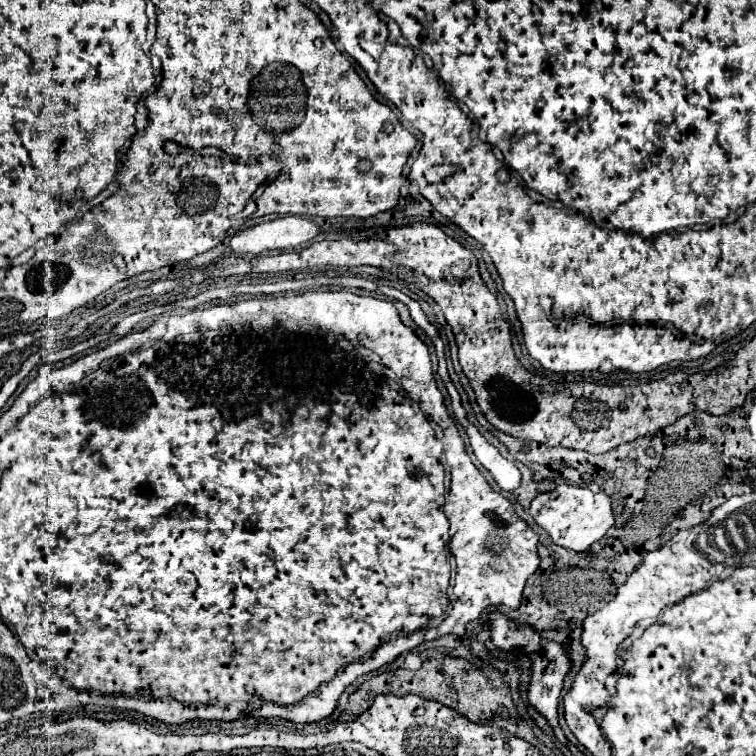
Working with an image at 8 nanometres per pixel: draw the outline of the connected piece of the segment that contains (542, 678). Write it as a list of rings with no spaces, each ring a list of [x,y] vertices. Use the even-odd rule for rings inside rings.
[[[557,641],[543,643],[543,655],[531,653],[533,671],[529,683],[531,705],[557,727],[557,699],[563,689],[563,679],[571,669],[569,649]]]

